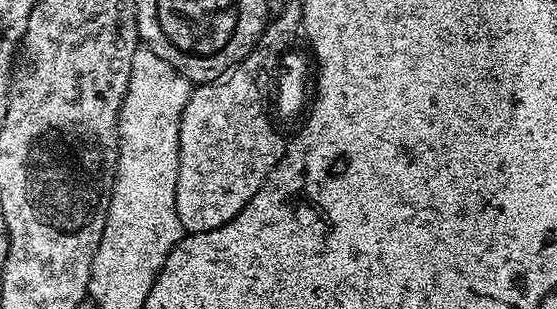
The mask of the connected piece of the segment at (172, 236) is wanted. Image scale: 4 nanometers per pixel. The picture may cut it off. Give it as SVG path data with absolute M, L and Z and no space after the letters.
M136 49L131 58L131 71L127 73L127 91L124 92L123 101L119 105L117 125L117 149L113 159L113 177L109 183L109 197L107 200L107 219L105 228L101 232L101 244L97 244L97 252L93 256L91 265L92 283L98 282L123 282L134 274L141 276L141 282L156 282L159 279L159 270L165 264L171 249L185 236L181 220L177 216L177 172L179 171L179 125L183 109L193 89L192 83L187 81L183 73L173 65L166 57L163 58L155 50Z

